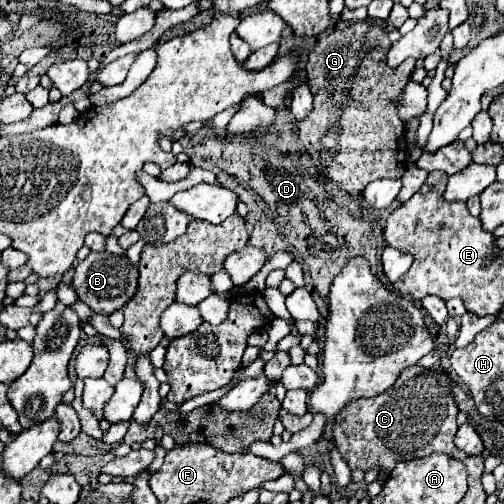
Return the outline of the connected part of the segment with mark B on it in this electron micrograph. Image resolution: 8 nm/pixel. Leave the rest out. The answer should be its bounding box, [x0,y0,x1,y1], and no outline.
[72,252,138,314]

